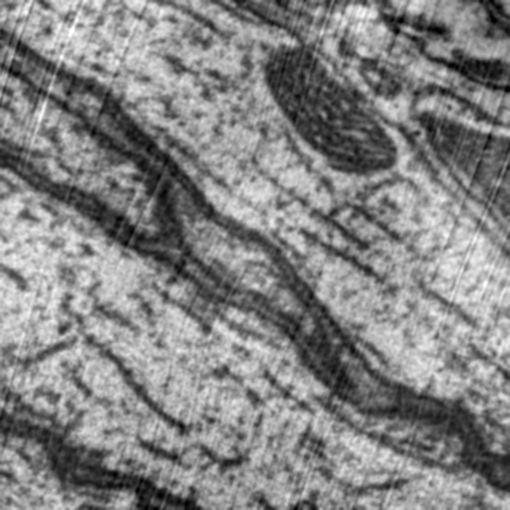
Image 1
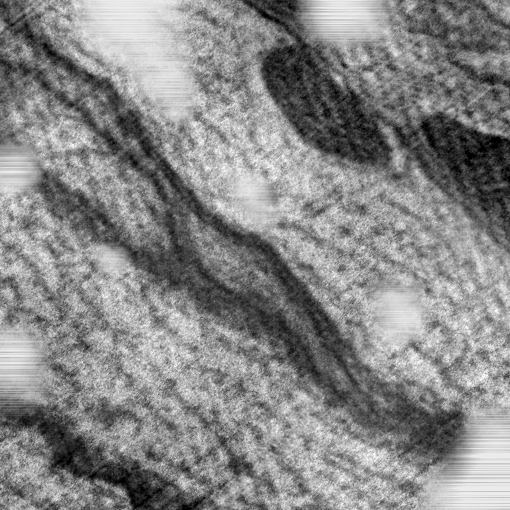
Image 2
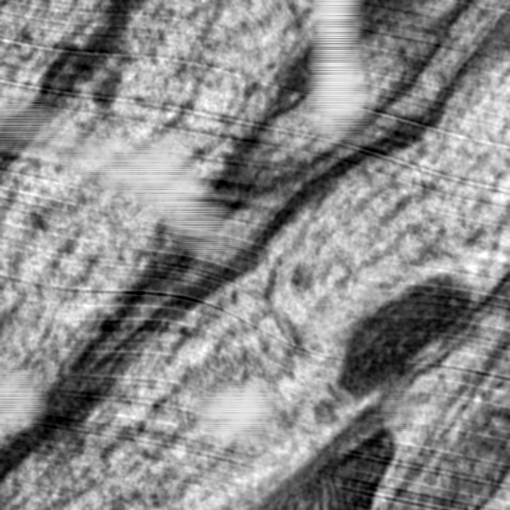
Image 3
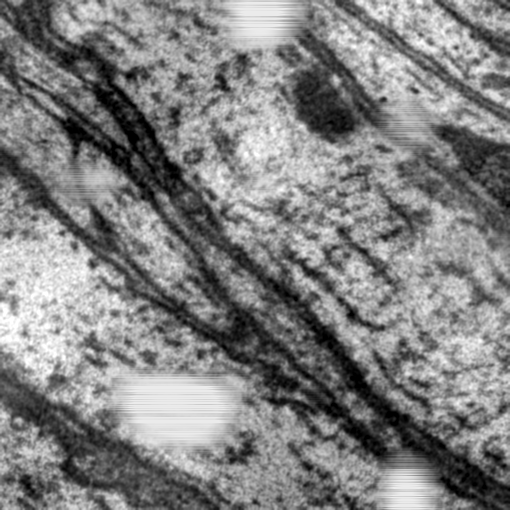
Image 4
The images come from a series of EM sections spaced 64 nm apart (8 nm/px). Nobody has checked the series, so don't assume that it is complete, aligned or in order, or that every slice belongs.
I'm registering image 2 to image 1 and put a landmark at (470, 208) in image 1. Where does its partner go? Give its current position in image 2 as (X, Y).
(472, 207)

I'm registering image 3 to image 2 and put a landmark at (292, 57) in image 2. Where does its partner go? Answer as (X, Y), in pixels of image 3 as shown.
(460, 304)

